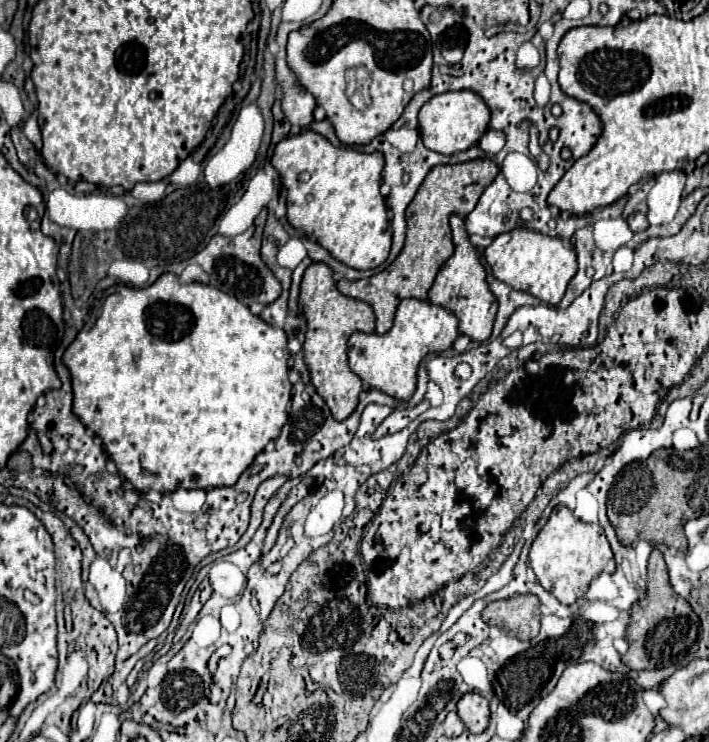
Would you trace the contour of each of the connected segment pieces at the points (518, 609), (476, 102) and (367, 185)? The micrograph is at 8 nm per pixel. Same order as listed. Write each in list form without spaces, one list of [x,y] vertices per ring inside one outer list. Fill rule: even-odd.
[[[532,594],[490,602],[482,620],[490,627],[514,632],[520,640],[532,640],[540,632],[540,600]]]
[[[442,92],[438,96],[432,96],[418,114],[420,122],[420,136],[424,140],[424,146],[438,152],[438,154],[454,154],[468,150],[470,146],[478,144],[480,136],[488,130],[490,122],[490,108],[486,108],[486,102],[476,92]]]
[[[304,130],[296,136],[284,138],[272,156],[272,166],[278,168],[288,188],[288,222],[316,240],[340,262],[356,270],[370,270],[380,266],[390,254],[390,220],[386,200],[380,194],[380,180],[384,170],[384,156],[380,152],[364,154],[352,148],[334,148],[322,134]]]

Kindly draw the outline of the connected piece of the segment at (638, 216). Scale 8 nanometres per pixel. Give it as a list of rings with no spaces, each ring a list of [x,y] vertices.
[[[636,212],[636,214],[632,214],[632,216],[628,216],[628,226],[630,226],[630,230],[632,232],[644,232],[646,228],[648,228],[648,220],[646,220],[646,214],[642,214],[642,212]]]

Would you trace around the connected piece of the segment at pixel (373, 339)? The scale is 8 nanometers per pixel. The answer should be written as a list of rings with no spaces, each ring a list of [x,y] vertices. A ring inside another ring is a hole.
[[[406,298],[400,302],[394,326],[386,334],[354,332],[348,340],[348,362],[370,388],[382,390],[394,398],[408,400],[416,390],[416,372],[420,360],[430,352],[448,350],[458,338],[458,318],[448,308],[436,306],[428,300]]]

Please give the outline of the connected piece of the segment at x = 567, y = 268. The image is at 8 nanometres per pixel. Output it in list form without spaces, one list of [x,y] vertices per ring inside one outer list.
[[[516,226],[514,232],[504,232],[502,236],[496,236],[486,248],[484,256],[498,280],[510,284],[512,288],[530,292],[532,296],[548,304],[558,304],[562,300],[566,286],[576,272],[574,248],[568,240],[536,230],[526,230],[522,226]]]

